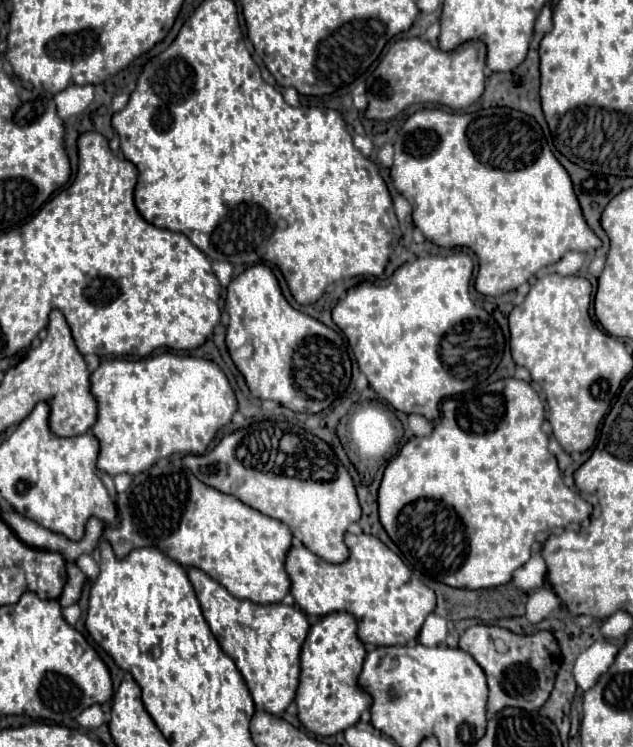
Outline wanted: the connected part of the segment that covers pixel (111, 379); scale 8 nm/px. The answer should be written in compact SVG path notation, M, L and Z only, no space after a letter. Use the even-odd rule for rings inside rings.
M162 353L148 359L110 359L92 373L92 393L98 399L98 421L90 429L100 441L98 469L110 473L142 473L158 459L174 453L202 455L216 433L232 421L238 409L236 395L224 371L212 363L190 355Z

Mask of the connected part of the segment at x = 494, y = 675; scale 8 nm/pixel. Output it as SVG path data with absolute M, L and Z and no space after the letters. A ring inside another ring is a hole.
M472 625L460 637L458 647L470 653L484 669L490 687L488 711L498 713L504 707L518 707L524 711L538 711L554 689L554 679L560 669L560 647L552 631L538 631L532 635L516 635L502 627Z

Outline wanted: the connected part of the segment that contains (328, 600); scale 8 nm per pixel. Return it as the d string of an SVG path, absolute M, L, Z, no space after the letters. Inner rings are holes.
M348 533L346 545L350 549L350 557L340 565L324 563L322 559L310 563L308 549L300 543L292 545L286 559L286 571L290 575L292 595L298 607L316 617L324 617L334 611L352 613L358 619L358 637L362 643L390 647L414 641L424 619L436 609L434 591L414 577L402 559L378 537Z

